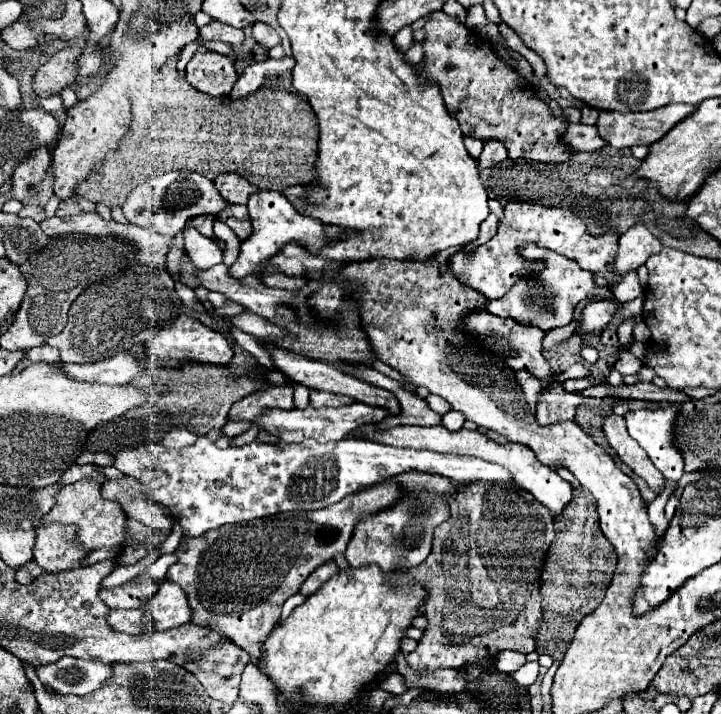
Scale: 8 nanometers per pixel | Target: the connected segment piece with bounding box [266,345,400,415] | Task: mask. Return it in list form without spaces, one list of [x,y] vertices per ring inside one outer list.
[[[268,345],[266,349],[270,351],[270,355],[274,357],[278,369],[280,369],[284,375],[288,375],[292,381],[296,381],[296,383],[300,383],[300,385],[304,385],[304,387],[308,387],[308,389],[340,393],[340,395],[346,395],[346,397],[350,397],[350,399],[354,399],[354,401],[360,401],[360,403],[364,403],[364,405],[382,407],[382,409],[388,411],[388,415],[400,415],[400,403],[398,403],[398,399],[394,397],[394,393],[390,393],[390,391],[386,391],[386,389],[380,389],[380,387],[376,387],[376,385],[372,385],[372,383],[366,383],[366,381],[362,381],[362,379],[356,379],[356,377],[352,377],[352,375],[348,375],[348,373],[344,373],[344,371],[332,367],[332,365],[320,363],[320,361],[310,361],[310,359],[306,359],[306,357],[302,357],[302,355],[296,355],[296,353],[292,355],[292,353],[288,353],[288,351],[280,351],[280,349],[274,347],[274,345]]]

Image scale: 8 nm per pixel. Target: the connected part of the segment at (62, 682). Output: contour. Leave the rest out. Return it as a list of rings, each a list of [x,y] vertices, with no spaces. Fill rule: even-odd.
[[[64,657],[56,663],[42,665],[36,669],[40,681],[52,687],[60,695],[88,695],[100,689],[110,677],[112,667],[98,661],[80,661],[74,657]]]

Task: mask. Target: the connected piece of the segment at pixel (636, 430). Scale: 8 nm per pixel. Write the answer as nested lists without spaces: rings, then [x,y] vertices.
[[[666,407],[666,409],[658,409],[658,411],[648,411],[648,409],[640,409],[640,411],[630,411],[624,415],[626,425],[628,425],[628,433],[632,439],[636,439],[640,443],[640,447],[648,453],[648,457],[652,459],[654,467],[664,475],[664,479],[672,485],[678,485],[682,473],[684,473],[684,459],[680,455],[680,451],[672,445],[672,429],[676,423],[678,411],[676,407]]]

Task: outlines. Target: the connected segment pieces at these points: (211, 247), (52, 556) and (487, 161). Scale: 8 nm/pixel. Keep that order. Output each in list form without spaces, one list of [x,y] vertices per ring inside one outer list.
[[[186,227],[182,231],[182,235],[184,235],[184,247],[188,251],[188,257],[192,259],[192,263],[196,267],[208,269],[216,263],[222,263],[222,249],[220,249],[220,245],[216,245],[214,239],[204,237],[194,227]]]
[[[58,523],[44,525],[36,531],[34,561],[48,573],[62,573],[84,567],[88,549],[76,543],[76,527],[62,527]]]
[[[490,141],[490,143],[484,143],[484,151],[482,151],[480,159],[478,159],[478,165],[480,165],[480,169],[494,167],[496,163],[504,161],[506,157],[508,157],[506,147],[500,141]]]

